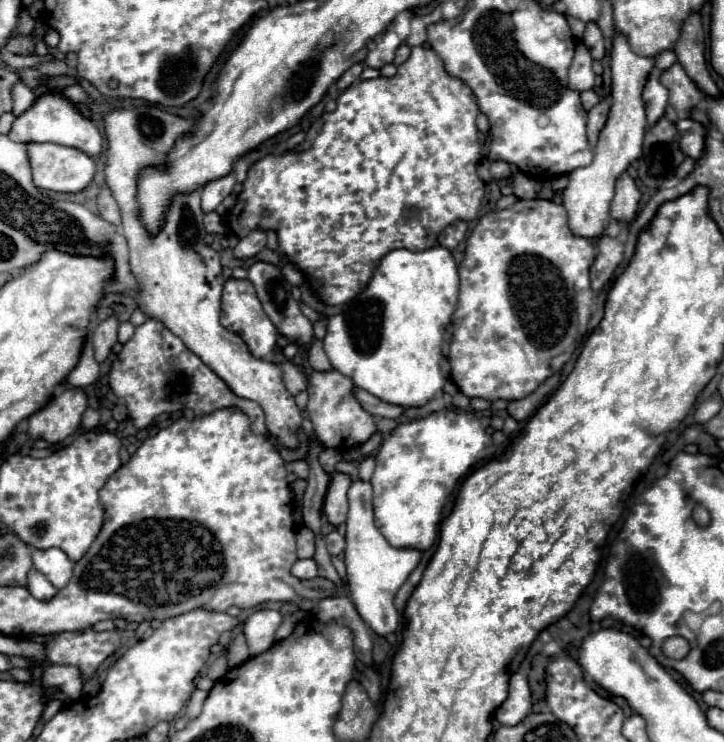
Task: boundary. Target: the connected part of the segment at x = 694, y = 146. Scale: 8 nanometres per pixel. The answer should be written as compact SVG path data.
M692 119L676 121L676 129L680 131L680 141L684 143L684 153L692 159L700 159L706 153L708 143L708 127Z

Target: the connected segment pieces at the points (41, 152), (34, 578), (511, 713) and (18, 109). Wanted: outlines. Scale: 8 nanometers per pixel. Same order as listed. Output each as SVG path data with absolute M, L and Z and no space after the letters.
M30 143L28 157L30 157L34 183L40 189L76 193L76 191L82 191L84 187L88 187L88 183L92 181L94 171L96 171L94 159L76 147L64 147L64 145L54 145L54 143Z
M30 569L28 571L28 591L36 597L36 599L52 599L52 595L56 595L56 587L52 587L52 583L48 583L48 579L36 571L36 569Z
M514 673L510 677L510 693L508 699L496 709L494 717L500 725L518 725L532 709L532 693L528 687L528 679L522 673Z
M22 81L16 83L16 87L12 89L12 93L14 93L14 109L12 111L14 111L14 115L16 116L21 115L34 103L32 89L28 89Z

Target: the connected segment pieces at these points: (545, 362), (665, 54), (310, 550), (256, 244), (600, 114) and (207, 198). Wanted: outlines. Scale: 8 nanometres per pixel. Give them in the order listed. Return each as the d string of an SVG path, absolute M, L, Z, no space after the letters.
M532 199L532 201L516 201L512 207L502 209L502 211L490 211L486 213L478 225L474 227L474 231L470 233L470 241L466 239L466 253L462 263L458 265L458 275L460 275L460 293L458 293L458 305L456 311L452 315L452 345L450 345L450 369L452 369L452 379L454 383L460 387L460 391L464 395L472 397L482 397L488 401L496 401L496 399L506 399L506 401L514 401L514 399L524 399L528 397L540 383L544 383L552 373L560 371L564 367L564 363L572 357L576 345L582 341L586 329L588 329L588 321L590 321L590 301L586 301L586 305L582 305L582 309L578 309L578 291L590 287L590 265L594 263L594 245L590 239L586 237L578 237L570 231L568 227L568 219L566 219L566 209L554 201L548 199Z
M672 49L662 51L662 53L658 55L658 59L656 59L656 67L658 67L658 69L668 69L672 63L676 63L676 53L674 53Z
M302 527L296 533L296 545L298 545L298 559L308 559L314 557L316 551L316 535L308 527Z
M256 229L238 241L238 245L234 247L234 255L238 259L246 259L246 257L256 255L264 247L266 247L266 233L264 233L264 229Z
M606 99L588 111L588 145L590 145L590 149L596 145L598 135L608 121L608 111L610 111L610 103Z
M232 173L232 175L226 175L224 179L216 179L216 181L208 183L208 185L204 185L202 191L200 191L200 195L202 195L202 211L204 213L216 211L216 207L232 193L234 183L236 183L236 177Z

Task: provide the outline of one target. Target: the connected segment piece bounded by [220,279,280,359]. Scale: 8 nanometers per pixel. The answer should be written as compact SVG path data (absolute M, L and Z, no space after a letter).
M230 279L224 285L224 295L222 295L222 319L220 323L230 331L240 335L240 339L248 345L250 353L256 359L264 359L270 351L276 349L276 341L280 337L276 325L268 319L268 315L264 315L262 303L256 295L254 285L248 279Z

